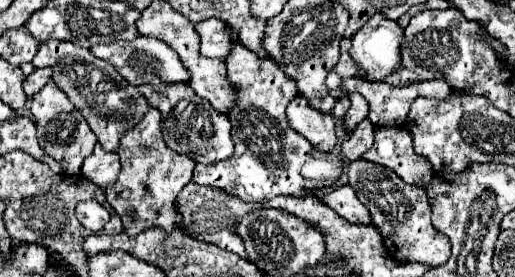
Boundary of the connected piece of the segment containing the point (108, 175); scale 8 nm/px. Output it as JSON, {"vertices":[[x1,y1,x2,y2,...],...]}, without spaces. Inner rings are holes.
{"vertices":[[96,143,94,153,82,165,82,175,104,189,108,181,116,181,116,173,120,173,120,161,116,153,108,153]]}

